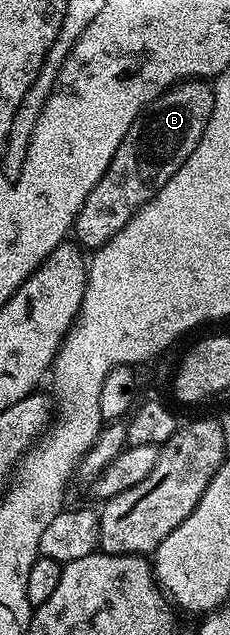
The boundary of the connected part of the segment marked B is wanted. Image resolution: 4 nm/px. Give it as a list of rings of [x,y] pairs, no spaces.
[[[192,77],[162,91],[143,108],[133,125],[129,125],[129,133],[125,133],[121,145],[117,145],[109,169],[105,169],[101,181],[93,185],[93,193],[85,197],[85,205],[81,205],[77,213],[73,239],[80,248],[104,247],[162,189],[165,181],[185,165],[189,153],[197,149],[197,141],[201,141],[205,133],[214,100],[212,84]]]

